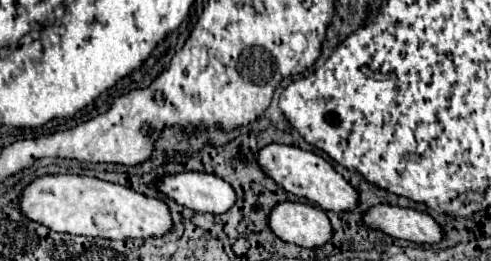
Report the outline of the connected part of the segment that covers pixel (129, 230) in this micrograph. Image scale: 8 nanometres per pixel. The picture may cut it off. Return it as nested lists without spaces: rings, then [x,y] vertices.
[[[46,175],[28,185],[20,201],[22,213],[58,233],[104,239],[148,239],[172,231],[170,207],[162,199],[146,197],[134,189],[80,175]]]

